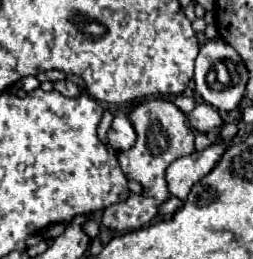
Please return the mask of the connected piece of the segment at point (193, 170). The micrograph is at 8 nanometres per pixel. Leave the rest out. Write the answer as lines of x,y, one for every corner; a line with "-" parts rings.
214,143
204,151
194,151
190,155
176,159
174,163
170,163
170,167
166,169
168,191
174,197
184,201
186,195
190,193
192,185
198,183
202,177
206,177
212,171
212,167
218,163
222,153
224,153
224,147
220,143

